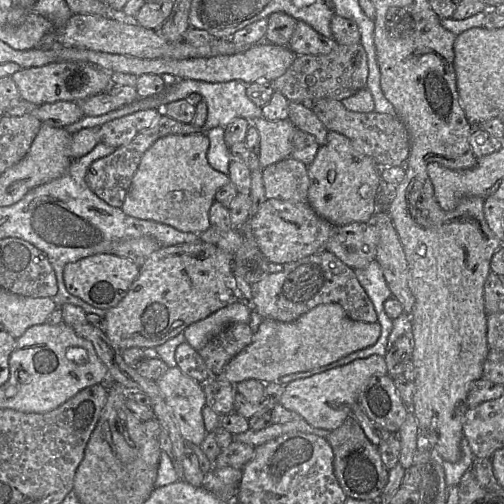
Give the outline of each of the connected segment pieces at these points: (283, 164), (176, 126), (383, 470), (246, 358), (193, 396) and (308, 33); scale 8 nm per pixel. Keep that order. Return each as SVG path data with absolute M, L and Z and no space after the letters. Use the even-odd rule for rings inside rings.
M291 157L262 169L265 197L290 202L308 203L309 176L307 165Z
M163 114L149 128L139 132L130 142L115 149L113 153L94 161L87 169L85 176L86 183L100 199L110 206L121 208L143 154L158 139L168 135L187 135L197 133L205 132L203 128L179 122Z
M351 413L340 427L330 431L327 440L334 454L335 477L346 496L378 501L388 482L389 470L381 460L378 446L367 438L354 414Z
M337 303L321 304L314 307L313 309L311 309L310 311L308 311L307 313L305 313L304 315L302 315L301 317L299 317L297 320L293 322L280 322L272 319L264 319L262 323L259 325L258 329L254 332L251 343L245 349L243 349L238 355L236 355L224 367L224 369L220 374L212 375L212 376L215 377L215 379L226 379L233 384L237 384L248 379L260 380L261 382L267 384L270 382L278 381L281 377L287 376L289 374L298 373L298 372L307 372L316 368L320 368L322 366L329 365L355 351L359 351L364 348L370 347L378 341L380 334L381 334L381 325L378 322L367 323L367 322L354 321L347 316L347 314L345 313L341 305Z
M177 366L169 368L155 382L174 415L180 435L186 442L200 446L207 434L202 415L202 410L206 406L203 384L184 374Z
M298 21L288 47L297 56L320 55L331 53L338 44L333 38L326 38L307 23Z

